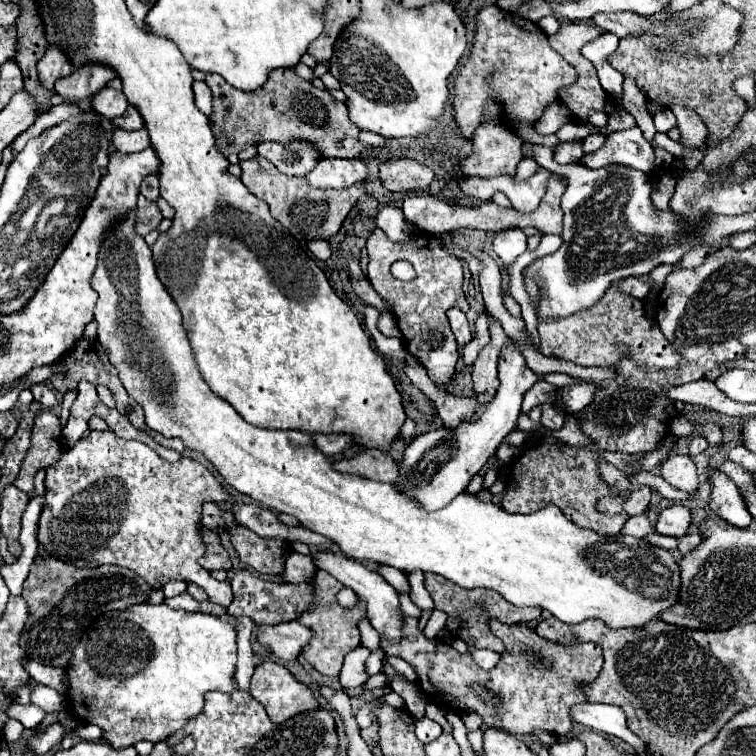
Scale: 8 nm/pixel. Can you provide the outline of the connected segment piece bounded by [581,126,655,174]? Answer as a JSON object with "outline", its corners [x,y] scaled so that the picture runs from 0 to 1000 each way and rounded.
{"outline":[[[837,167],[832,172],[806,177],[803,188],[787,204],[771,206],[769,217],[776,222],[821,217],[858,230],[858,225],[866,222],[866,206],[864,193],[858,190],[858,185],[853,185],[848,169]]]}

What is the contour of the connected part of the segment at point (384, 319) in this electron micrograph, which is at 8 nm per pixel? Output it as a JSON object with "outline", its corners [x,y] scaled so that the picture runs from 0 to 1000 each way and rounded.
{"outline":[[[504,413],[501,418],[501,426],[499,426],[499,434],[509,442],[509,444],[522,444],[522,447],[533,447],[528,442],[528,434],[525,434],[525,426],[522,426],[522,418],[517,413]]]}

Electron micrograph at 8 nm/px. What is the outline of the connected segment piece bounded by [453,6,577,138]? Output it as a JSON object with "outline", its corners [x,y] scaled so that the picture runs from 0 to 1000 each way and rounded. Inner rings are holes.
{"outline":[[[644,8],[634,16],[631,21],[631,45],[628,45],[628,61],[626,69],[618,79],[618,85],[612,87],[610,98],[602,106],[602,130],[599,130],[599,140],[602,140],[602,159],[607,161],[607,169],[612,175],[615,183],[623,183],[628,169],[636,164],[636,151],[639,151],[639,140],[644,135],[644,130],[652,130],[660,135],[663,140],[663,164],[673,172],[679,172],[676,161],[679,159],[692,159],[700,164],[708,164],[713,159],[713,153],[718,151],[718,146],[737,132],[737,122],[747,114],[755,114],[763,108],[763,93],[758,93],[758,87],[745,79],[729,61],[724,53],[724,45],[710,34],[702,32],[692,24],[684,24],[676,16],[668,16],[657,8]],[[652,95],[652,103],[644,106],[644,98]]]}

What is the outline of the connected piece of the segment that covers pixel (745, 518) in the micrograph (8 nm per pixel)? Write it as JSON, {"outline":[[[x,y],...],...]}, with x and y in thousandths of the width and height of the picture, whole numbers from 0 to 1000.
{"outline":[[[938,622],[938,632],[943,638],[938,672],[948,683],[954,683],[962,693],[978,696],[978,698],[991,698],[996,685],[993,685],[993,680],[988,680],[985,664],[980,659],[975,643],[951,622]]]}

